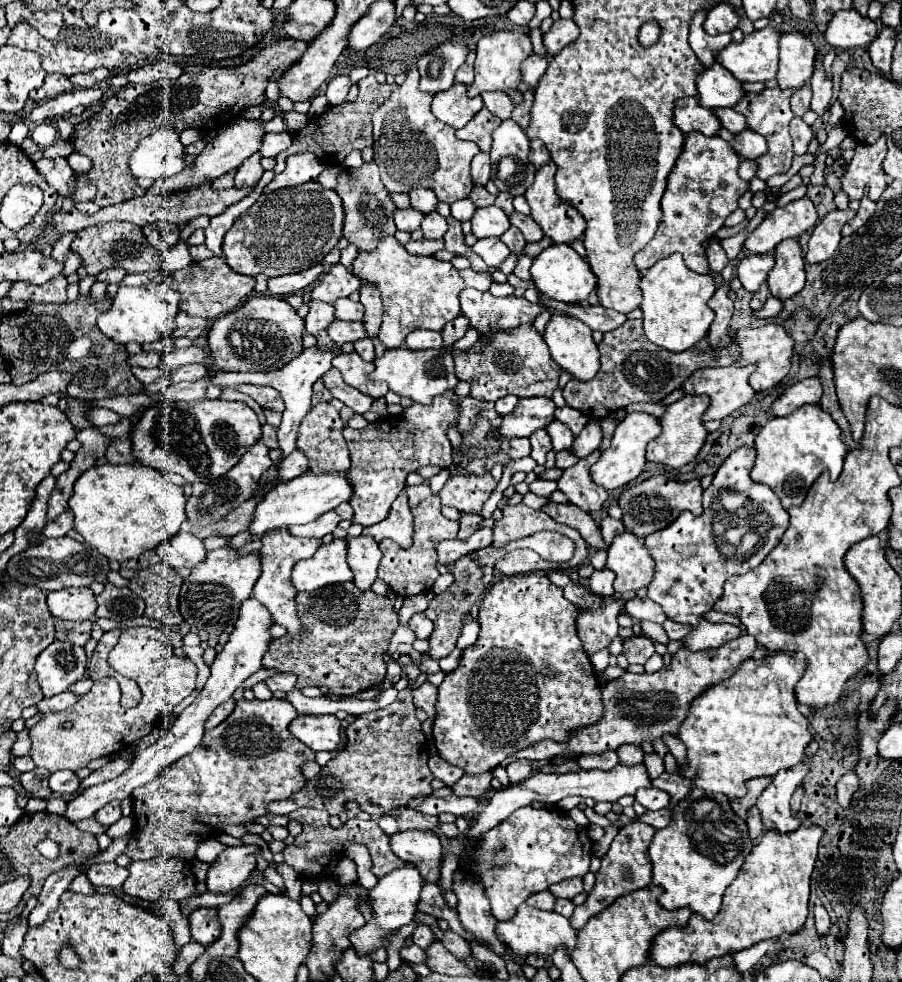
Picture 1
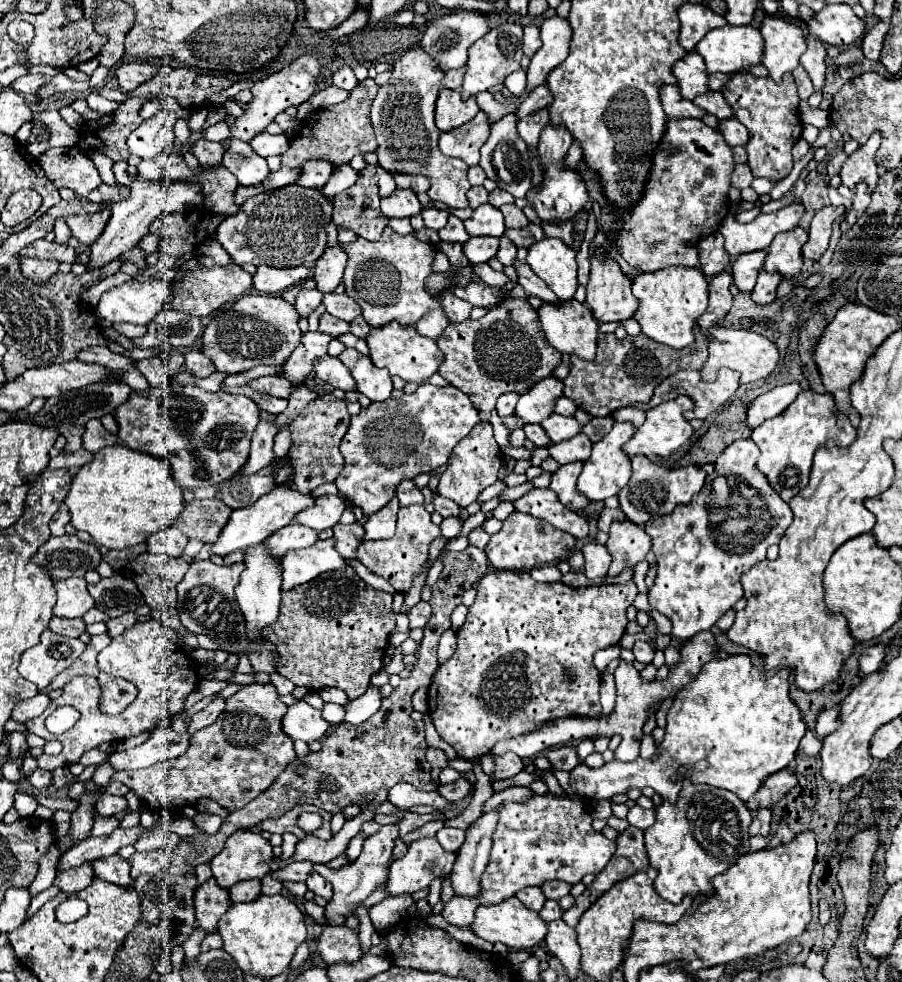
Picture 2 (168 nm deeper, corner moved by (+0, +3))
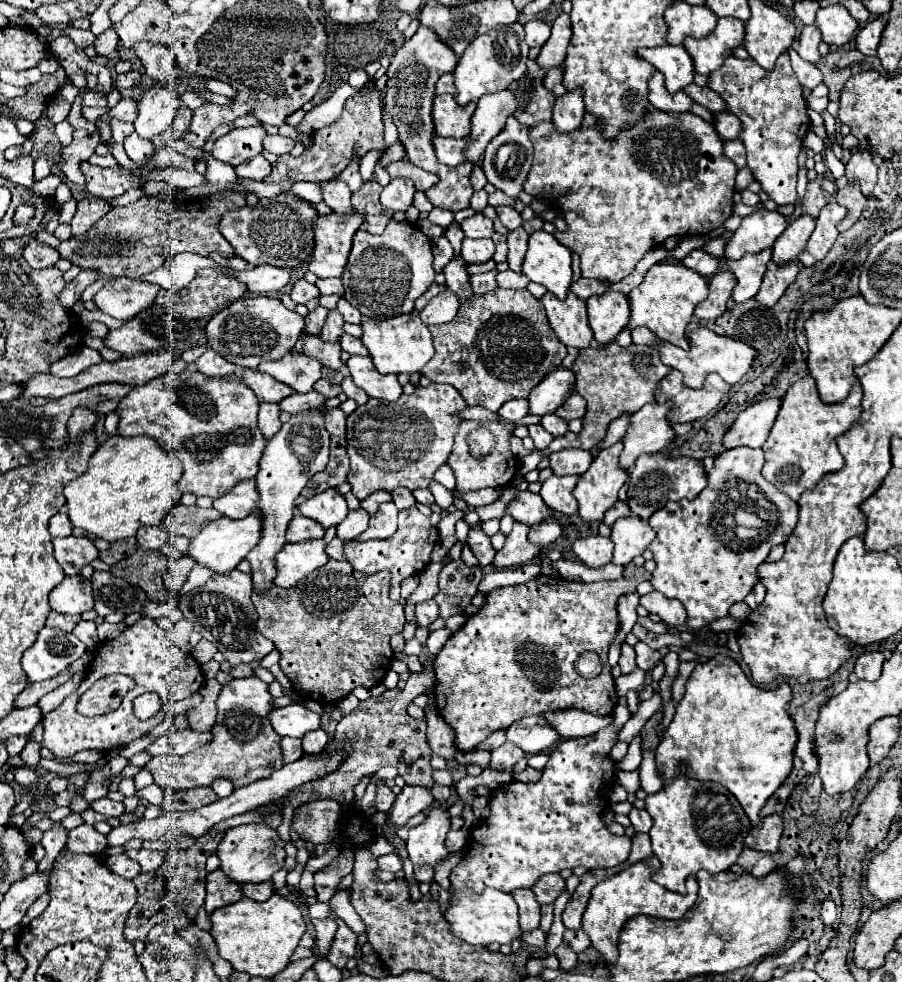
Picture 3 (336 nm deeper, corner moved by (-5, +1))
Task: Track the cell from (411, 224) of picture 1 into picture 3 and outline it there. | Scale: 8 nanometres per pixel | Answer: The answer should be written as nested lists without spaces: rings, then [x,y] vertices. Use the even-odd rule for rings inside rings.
[[[395,178],[383,188],[381,202],[383,202],[383,206],[387,206],[393,212],[397,212],[397,210],[405,212],[413,204],[413,194],[415,194],[415,186],[411,180]]]

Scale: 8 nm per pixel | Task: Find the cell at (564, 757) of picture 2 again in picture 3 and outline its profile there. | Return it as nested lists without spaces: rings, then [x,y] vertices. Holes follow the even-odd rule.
[[[611,722],[593,736],[563,740],[555,746],[555,750],[551,750],[549,762],[545,764],[543,774],[537,782],[511,782],[495,788],[489,800],[491,814],[489,818],[479,820],[479,824],[469,834],[463,860],[451,870],[451,886],[455,886],[457,890],[469,888],[477,894],[481,894],[487,886],[493,886],[501,892],[513,892],[517,888],[531,888],[537,878],[559,872],[563,868],[573,870],[575,866],[583,866],[591,870],[623,864],[631,852],[631,838],[611,834],[601,820],[601,812],[607,804],[605,788],[609,788],[611,780],[615,780],[615,762],[611,758],[611,748],[619,742],[619,730],[621,728]]]

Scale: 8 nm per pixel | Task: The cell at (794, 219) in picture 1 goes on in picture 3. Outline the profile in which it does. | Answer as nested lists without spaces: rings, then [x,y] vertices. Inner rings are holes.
[[[759,210],[743,218],[725,248],[725,256],[741,260],[745,254],[759,254],[765,248],[771,248],[787,224],[787,218],[775,210]]]

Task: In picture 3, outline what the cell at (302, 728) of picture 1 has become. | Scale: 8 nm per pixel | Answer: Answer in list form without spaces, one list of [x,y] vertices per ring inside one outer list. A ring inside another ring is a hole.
[[[289,704],[285,708],[273,708],[269,712],[269,720],[273,730],[279,736],[303,738],[305,732],[319,728],[319,716],[307,710],[303,704]]]

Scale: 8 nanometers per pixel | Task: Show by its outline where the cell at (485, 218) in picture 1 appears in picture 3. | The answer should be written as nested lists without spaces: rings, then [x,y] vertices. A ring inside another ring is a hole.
[[[481,212],[461,222],[461,230],[467,238],[491,238],[493,236],[493,220],[485,218]]]

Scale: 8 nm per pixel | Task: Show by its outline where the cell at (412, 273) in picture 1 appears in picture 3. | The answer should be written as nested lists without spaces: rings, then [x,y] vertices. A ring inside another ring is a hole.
[[[391,218],[381,236],[357,230],[349,262],[343,272],[343,298],[367,318],[391,318],[413,312],[415,300],[429,290],[433,278],[431,240],[415,224]]]

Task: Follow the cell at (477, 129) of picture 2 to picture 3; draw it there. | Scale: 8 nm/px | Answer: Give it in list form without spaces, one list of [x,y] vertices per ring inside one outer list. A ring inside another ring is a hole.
[[[433,136],[433,148],[435,148],[435,156],[441,164],[447,166],[457,166],[461,164],[463,158],[463,146],[467,144],[467,138],[441,138],[441,136]]]

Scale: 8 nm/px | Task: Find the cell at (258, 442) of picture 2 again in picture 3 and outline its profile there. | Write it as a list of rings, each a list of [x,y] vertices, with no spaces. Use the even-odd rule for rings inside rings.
[[[261,402],[259,406],[259,428],[261,432],[265,434],[265,438],[273,438],[279,428],[281,428],[281,422],[279,422],[279,404],[267,404],[267,402]]]

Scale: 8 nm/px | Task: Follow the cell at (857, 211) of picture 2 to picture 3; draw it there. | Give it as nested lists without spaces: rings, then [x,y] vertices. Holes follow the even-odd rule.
[[[847,184],[845,188],[839,188],[837,190],[835,200],[837,200],[837,204],[841,204],[841,206],[847,208],[847,216],[839,222],[837,230],[839,232],[849,230],[859,220],[859,216],[863,212],[863,206],[867,204],[867,198],[861,194],[858,184]]]

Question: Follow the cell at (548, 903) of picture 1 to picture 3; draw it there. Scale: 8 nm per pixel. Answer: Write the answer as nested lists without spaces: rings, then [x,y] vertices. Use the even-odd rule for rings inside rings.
[[[513,890],[511,896],[519,906],[519,926],[521,930],[535,930],[539,928],[539,904],[531,890]]]

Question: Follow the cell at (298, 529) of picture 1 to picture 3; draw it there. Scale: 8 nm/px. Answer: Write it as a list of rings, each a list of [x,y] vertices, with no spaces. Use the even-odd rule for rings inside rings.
[[[331,488],[327,492],[321,492],[309,500],[305,500],[299,506],[299,512],[307,518],[317,520],[321,526],[331,528],[337,526],[349,512],[345,498],[337,492],[337,488]]]

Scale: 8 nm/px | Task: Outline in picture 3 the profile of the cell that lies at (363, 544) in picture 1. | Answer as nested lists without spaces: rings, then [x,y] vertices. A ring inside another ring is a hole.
[[[363,508],[349,510],[349,514],[345,516],[345,520],[337,526],[337,538],[343,540],[343,542],[351,542],[353,538],[357,538],[361,532],[367,530],[369,518],[371,516]]]

